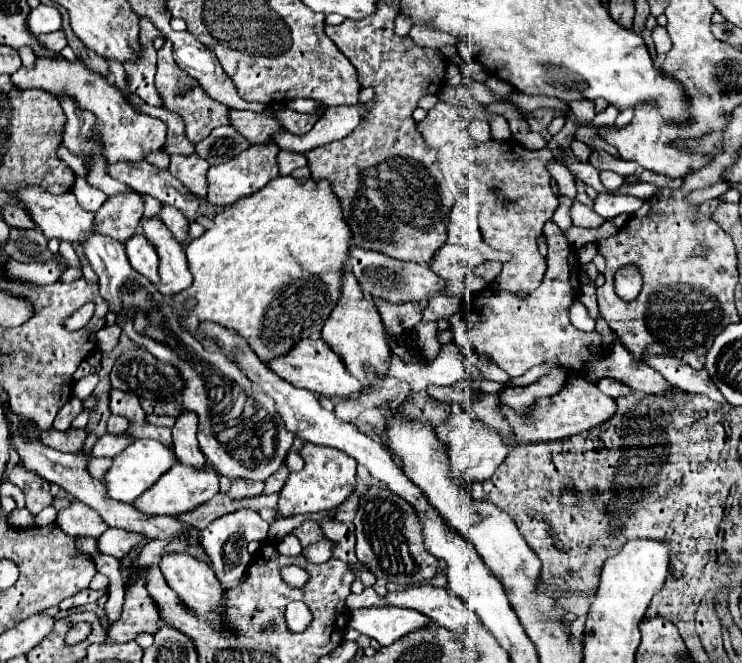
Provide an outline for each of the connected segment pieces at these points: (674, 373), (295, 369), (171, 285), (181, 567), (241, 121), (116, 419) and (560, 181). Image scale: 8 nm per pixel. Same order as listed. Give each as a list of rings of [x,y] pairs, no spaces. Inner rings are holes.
[[[653,355],[647,359],[647,365],[653,367],[655,371],[659,371],[671,385],[683,389],[685,393],[701,393],[713,401],[725,403],[723,395],[713,385],[713,381],[709,379],[705,369],[697,371],[697,369],[689,367],[687,363],[683,363],[675,357],[667,357],[667,355]]]
[[[323,339],[319,341],[299,341],[299,345],[295,345],[295,349],[291,349],[291,353],[285,353],[283,357],[277,357],[275,361],[269,361],[269,367],[285,381],[289,381],[295,387],[301,389],[309,389],[315,393],[323,393],[323,395],[337,395],[337,397],[349,397],[355,391],[363,391],[363,385],[349,375],[349,371],[345,369],[343,361],[327,347],[327,343]]]
[[[157,215],[153,219],[141,221],[141,227],[143,227],[143,235],[155,245],[161,259],[159,291],[169,299],[173,299],[175,293],[181,293],[193,281],[185,261],[185,251],[173,239],[173,235],[167,231],[167,227],[159,221]]]
[[[177,553],[177,555],[165,555],[161,559],[159,569],[163,571],[167,585],[171,585],[171,589],[175,589],[175,593],[179,593],[179,599],[187,601],[187,605],[191,605],[191,609],[195,609],[195,613],[199,613],[199,617],[207,617],[207,621],[211,621],[211,625],[223,625],[223,615],[219,613],[219,609],[223,605],[225,587],[219,585],[217,577],[209,565],[191,557],[189,553]]]
[[[271,105],[267,113],[231,111],[231,123],[251,145],[263,145],[267,141],[275,143],[273,135],[277,133],[277,129],[283,129],[283,125],[275,121],[275,109],[285,109],[285,105]]]
[[[111,415],[111,417],[109,417],[107,431],[109,431],[111,435],[121,435],[121,433],[125,433],[129,427],[131,427],[131,421],[127,421],[125,417],[119,417],[119,415]]]
[[[553,161],[553,165],[549,165],[549,173],[553,173],[551,177],[557,181],[559,195],[565,199],[575,199],[575,181],[573,181],[573,175],[569,173],[569,169],[563,167],[561,163]]]

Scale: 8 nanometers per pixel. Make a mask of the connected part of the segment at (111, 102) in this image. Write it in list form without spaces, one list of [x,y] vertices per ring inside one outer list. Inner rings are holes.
[[[41,57],[37,59],[33,69],[21,67],[19,71],[15,71],[11,75],[11,83],[17,89],[43,89],[53,95],[63,95],[63,93],[71,95],[77,99],[81,109],[93,111],[97,115],[97,131],[101,135],[101,141],[105,143],[105,157],[109,163],[141,161],[151,151],[157,151],[165,145],[167,125],[161,119],[135,111],[115,85],[109,85],[107,79],[83,67],[81,61],[69,63],[67,59],[43,59]]]

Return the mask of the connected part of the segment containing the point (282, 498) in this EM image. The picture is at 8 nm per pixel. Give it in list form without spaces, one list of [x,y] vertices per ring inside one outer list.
[[[305,443],[301,449],[301,457],[305,461],[303,471],[293,473],[285,487],[279,493],[277,501],[277,517],[291,517],[291,515],[307,515],[307,513],[323,513],[335,509],[335,505],[341,505],[357,487],[357,463],[347,457],[345,453],[339,453],[335,449],[325,449],[319,445],[309,445]]]

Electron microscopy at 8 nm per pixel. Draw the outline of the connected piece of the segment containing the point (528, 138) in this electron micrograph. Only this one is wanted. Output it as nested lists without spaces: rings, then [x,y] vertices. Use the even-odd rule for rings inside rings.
[[[533,131],[531,133],[515,133],[513,139],[519,141],[521,145],[525,145],[527,149],[543,149],[543,147],[547,147],[547,141],[539,133],[533,133]]]

